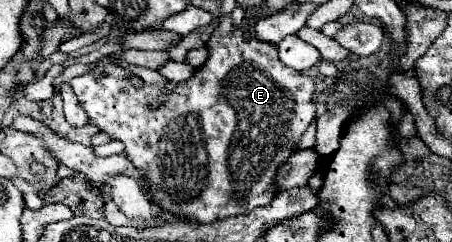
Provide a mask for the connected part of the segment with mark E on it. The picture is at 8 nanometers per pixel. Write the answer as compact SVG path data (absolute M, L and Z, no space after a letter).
M219 18L219 26L215 28L213 36L209 38L209 60L187 80L187 82L181 82L177 84L177 88L169 94L165 106L161 106L159 110L151 110L151 104L155 102L155 98L163 92L163 88L167 84L145 84L141 88L133 88L129 78L131 74L115 64L105 64L105 66L97 66L95 70L91 70L89 74L85 76L79 76L79 78L73 78L71 80L71 86L73 86L73 92L81 104L81 108L87 112L87 116L97 122L99 130L111 134L111 138L115 140L121 140L125 144L125 156L135 164L135 168L141 168L147 172L147 182L149 182L149 196L153 198L153 202L157 202L157 206L161 206L163 210L167 212L173 212L173 214L181 214L185 220L197 220L197 222L215 222L215 220L221 220L221 218L229 218L229 216L239 216L239 214L249 214L253 208L259 208L259 206L265 206L271 202L273 194L277 194L277 186L275 186L275 174L277 174L277 168L281 166L281 162L285 162L293 152L295 152L295 144L299 142L301 134L307 130L307 126L311 124L311 120L315 118L315 104L313 104L313 90L315 90L315 84L311 78L307 78L303 72L297 72L289 66L285 66L279 58L277 58L277 48L269 42L261 42L261 40L245 40L241 36L241 28L233 28L231 26L231 18Z

